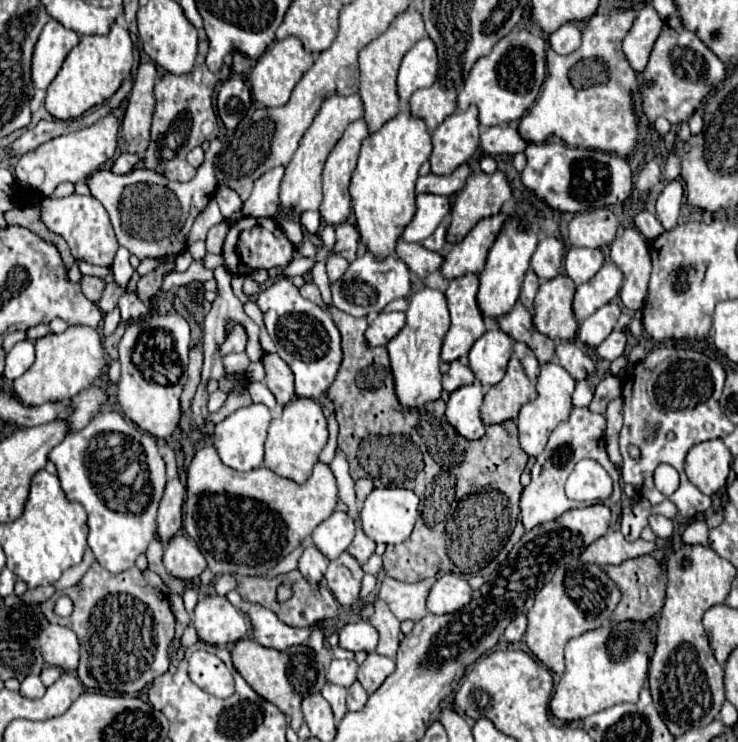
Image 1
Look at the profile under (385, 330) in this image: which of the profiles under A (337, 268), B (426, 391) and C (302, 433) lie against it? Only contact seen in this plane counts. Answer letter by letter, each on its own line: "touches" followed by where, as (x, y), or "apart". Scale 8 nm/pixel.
A: apart
B: touches (399, 330)
C: apart

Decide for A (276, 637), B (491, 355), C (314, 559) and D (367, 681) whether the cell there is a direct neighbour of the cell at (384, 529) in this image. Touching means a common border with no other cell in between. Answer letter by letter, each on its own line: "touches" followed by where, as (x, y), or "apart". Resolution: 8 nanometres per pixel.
A: apart
B: apart
C: apart
D: apart

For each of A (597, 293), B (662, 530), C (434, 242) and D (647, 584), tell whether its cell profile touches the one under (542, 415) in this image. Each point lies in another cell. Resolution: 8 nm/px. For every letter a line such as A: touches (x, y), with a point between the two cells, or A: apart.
A: apart
B: apart
C: apart
D: apart

